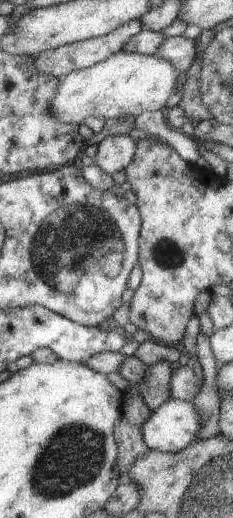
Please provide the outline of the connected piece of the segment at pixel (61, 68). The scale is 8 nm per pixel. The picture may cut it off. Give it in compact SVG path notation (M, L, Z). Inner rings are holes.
M139 19L128 20L106 35L43 51L37 56L35 68L59 79L69 76L71 72L91 68L121 51L123 44L137 32L141 32Z

